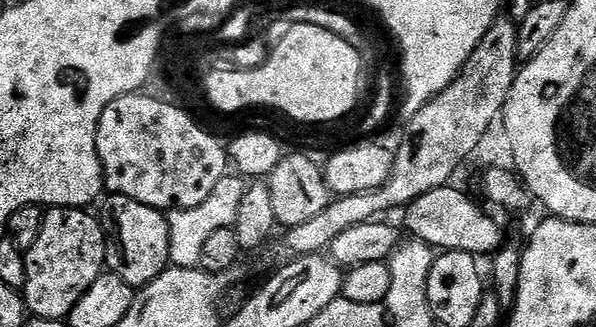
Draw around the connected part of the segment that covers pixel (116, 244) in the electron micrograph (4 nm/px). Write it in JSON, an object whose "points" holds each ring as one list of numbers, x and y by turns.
{"points":[[111,194,103,202,102,224,104,227,104,256,107,268,121,277,128,285,143,287,165,269,170,262,170,227,168,218,163,212,146,203,138,203,138,199,130,199,126,195]]}

